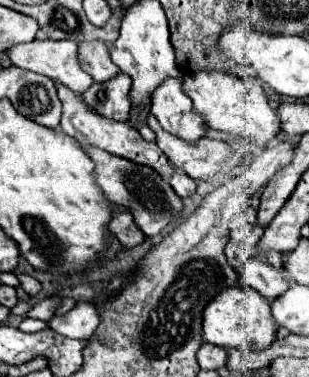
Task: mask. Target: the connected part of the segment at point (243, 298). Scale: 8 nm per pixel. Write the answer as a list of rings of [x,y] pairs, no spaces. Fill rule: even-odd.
[[[236,286],[218,292],[216,298],[208,302],[208,308],[204,308],[202,316],[202,332],[204,340],[210,344],[222,348],[242,348],[250,352],[250,350],[264,350],[274,342],[276,324],[270,314],[270,302],[264,296],[260,296],[250,286]]]

